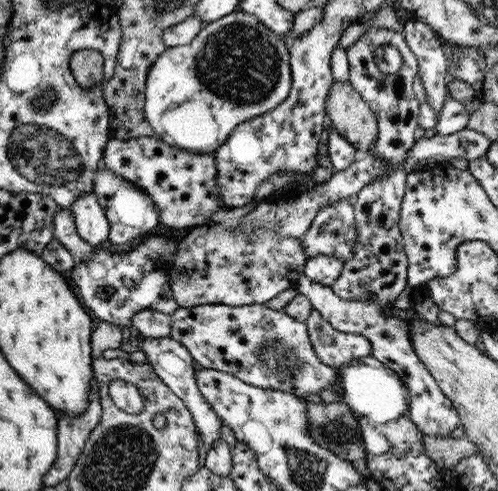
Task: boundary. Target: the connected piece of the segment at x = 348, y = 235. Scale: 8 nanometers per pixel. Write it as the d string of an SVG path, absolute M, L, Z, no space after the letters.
M347 198L320 209L302 237L306 256L328 255L348 260L353 256L358 233L355 210Z

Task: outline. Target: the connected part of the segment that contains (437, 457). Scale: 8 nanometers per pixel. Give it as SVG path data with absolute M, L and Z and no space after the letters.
M424 435L422 444L425 454L432 458L438 466L446 466L448 469L454 468L461 458L480 455L477 446L465 436L462 438L448 436L441 439Z

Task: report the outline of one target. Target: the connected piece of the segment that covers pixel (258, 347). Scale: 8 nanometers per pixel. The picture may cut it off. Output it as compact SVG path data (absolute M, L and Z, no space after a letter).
M258 303L244 306L208 304L188 309L178 307L171 317L171 337L190 351L194 363L200 364L202 369L218 370L241 379L248 385L294 394L302 399L332 389L338 380L338 370L322 364L316 356L314 345L309 340L307 324L294 320L283 309L272 310L269 306Z

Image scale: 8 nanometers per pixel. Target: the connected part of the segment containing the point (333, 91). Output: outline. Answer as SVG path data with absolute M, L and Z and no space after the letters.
M332 83L327 94L325 113L334 130L357 150L371 153L378 138L376 114L349 83Z

